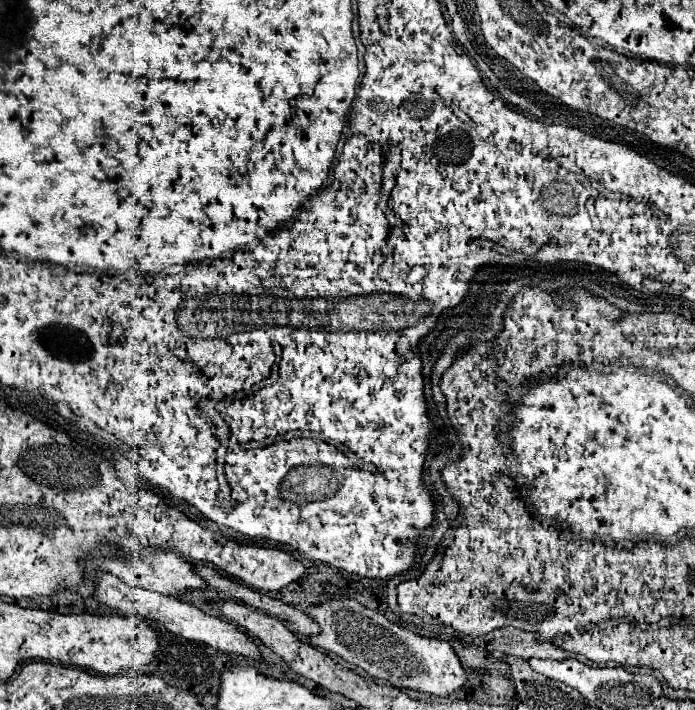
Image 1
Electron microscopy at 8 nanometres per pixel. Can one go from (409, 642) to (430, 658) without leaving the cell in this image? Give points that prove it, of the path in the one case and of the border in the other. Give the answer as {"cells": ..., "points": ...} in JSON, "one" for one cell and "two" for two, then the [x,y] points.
{"cells":"one","points":[[420,650]]}

